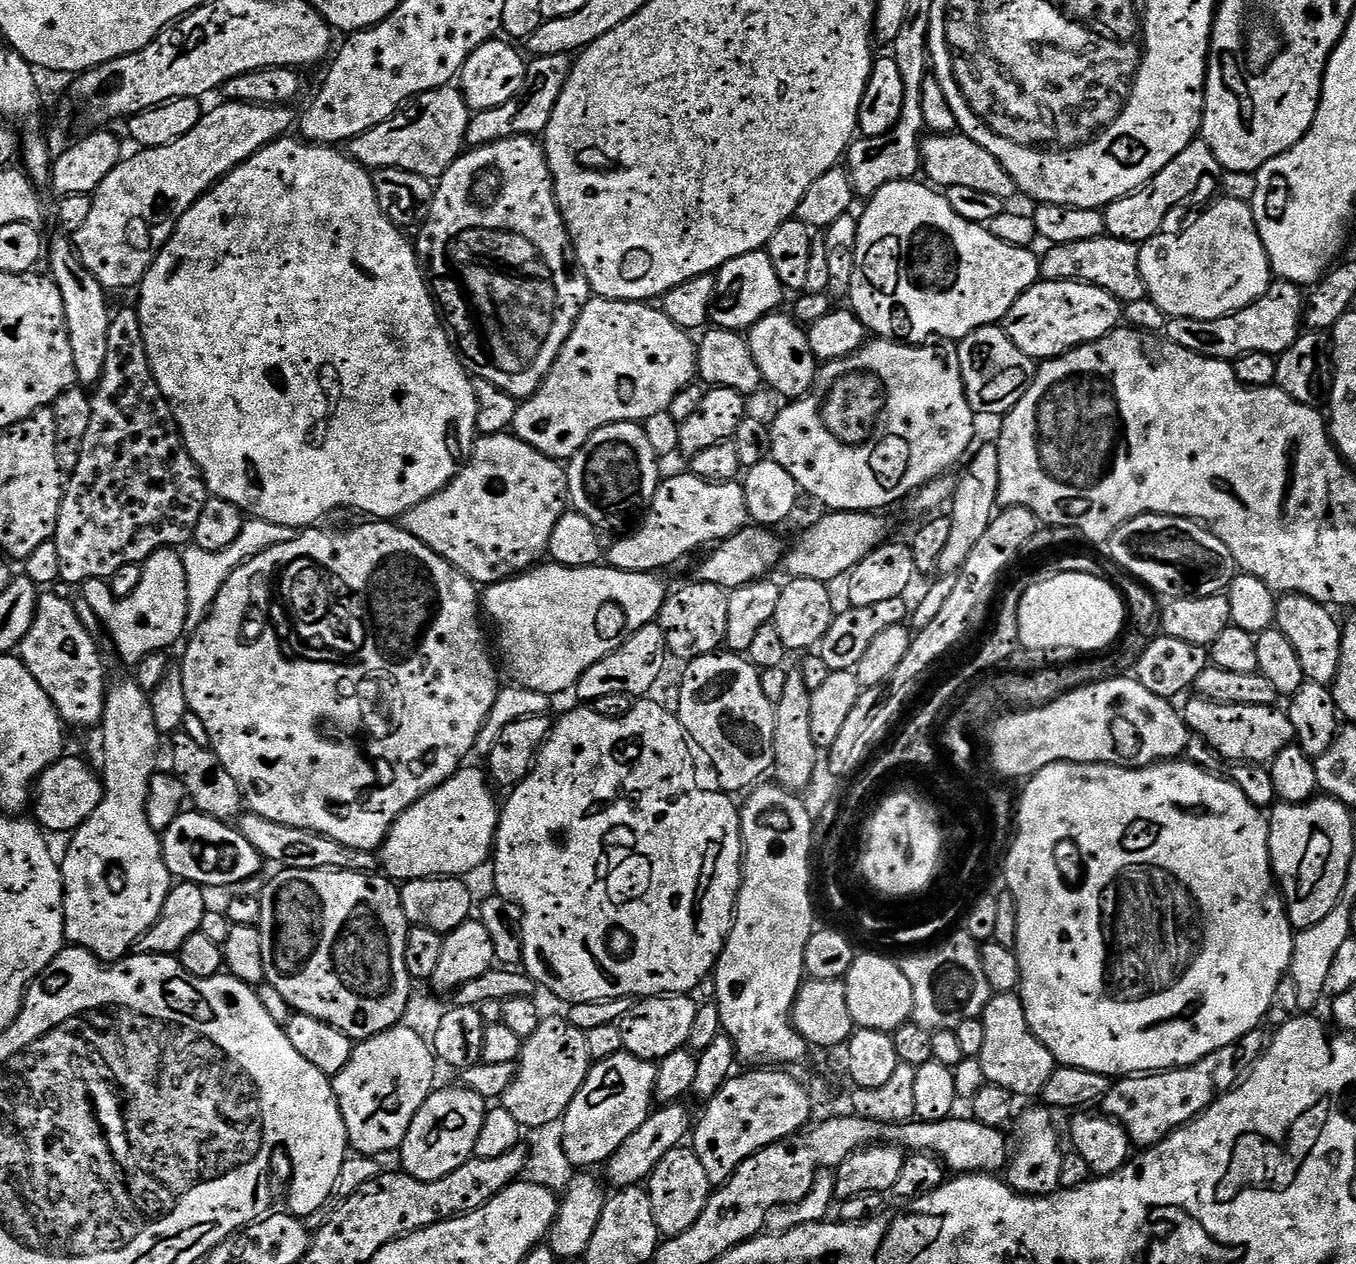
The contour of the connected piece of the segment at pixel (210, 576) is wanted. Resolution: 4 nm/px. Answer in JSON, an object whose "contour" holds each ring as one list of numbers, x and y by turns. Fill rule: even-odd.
{"contour":[[249,519,245,523,242,534,226,550,221,552,211,552,202,550,195,546,188,546,183,549,184,569,186,570,186,588,188,590,188,617,186,618,185,633,191,634,202,626,202,622,208,618,212,611,212,603,218,598,226,578,244,563,245,560,252,559,257,552,263,552,265,547,273,548,278,546,284,540,292,539,293,529,277,524,267,524,265,520]]}

